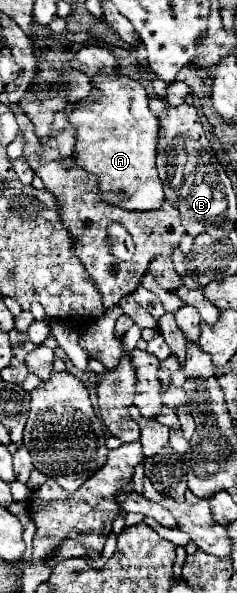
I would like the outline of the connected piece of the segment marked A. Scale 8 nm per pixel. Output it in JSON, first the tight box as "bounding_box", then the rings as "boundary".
{"bounding_box":[67,75,165,211],"boundary":[[[95,75],[91,77],[93,87],[101,91],[97,99],[83,101],[81,107],[75,107],[67,121],[75,127],[75,163],[85,169],[87,173],[95,175],[99,197],[105,203],[111,203],[115,207],[127,209],[127,211],[151,211],[157,209],[159,203],[165,201],[163,197],[163,183],[157,175],[155,167],[155,147],[157,147],[157,133],[159,133],[159,121],[149,111],[149,99],[139,81],[129,79],[127,75]]]}

